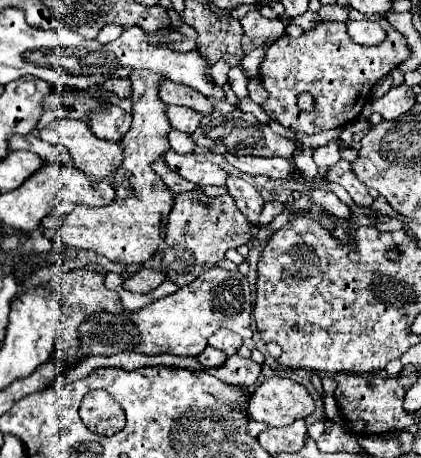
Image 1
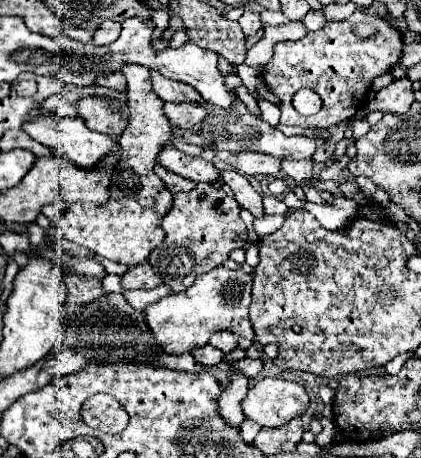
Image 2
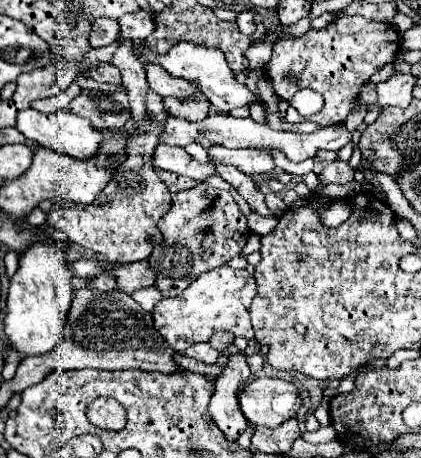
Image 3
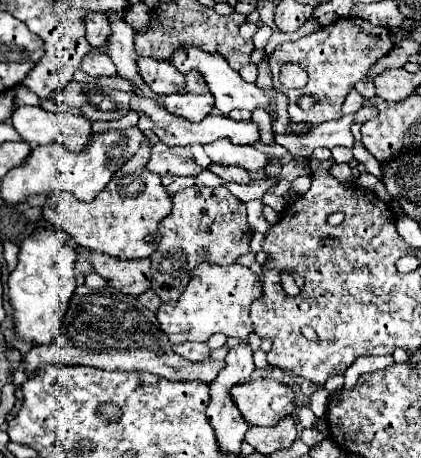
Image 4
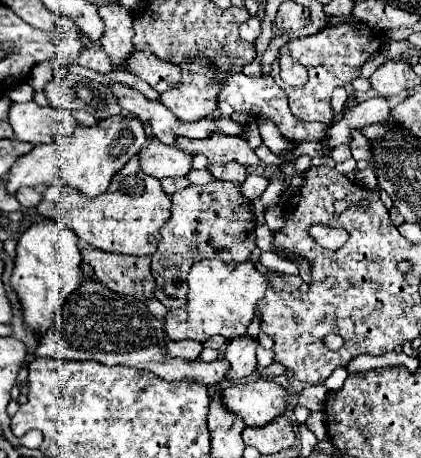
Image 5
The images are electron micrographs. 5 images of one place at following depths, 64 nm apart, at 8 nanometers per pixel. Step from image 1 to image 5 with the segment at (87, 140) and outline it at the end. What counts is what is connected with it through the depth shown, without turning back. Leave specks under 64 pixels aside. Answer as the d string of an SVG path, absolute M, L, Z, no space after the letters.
M12 102L8 110L8 122L14 136L22 142L42 144L52 142L60 136L70 136L78 122L68 110L58 110L52 106L38 106L32 102Z

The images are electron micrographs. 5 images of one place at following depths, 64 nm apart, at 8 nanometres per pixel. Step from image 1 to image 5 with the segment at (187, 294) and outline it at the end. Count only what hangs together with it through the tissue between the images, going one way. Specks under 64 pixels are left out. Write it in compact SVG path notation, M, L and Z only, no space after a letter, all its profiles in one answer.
M200 260L190 268L188 274L188 304L186 310L172 308L166 314L164 330L172 340L198 340L204 342L214 334L224 338L234 338L246 332L252 312L258 300L264 298L268 288L294 292L302 284L300 274L276 274L276 272L258 272L256 264L246 262L224 262L224 260Z

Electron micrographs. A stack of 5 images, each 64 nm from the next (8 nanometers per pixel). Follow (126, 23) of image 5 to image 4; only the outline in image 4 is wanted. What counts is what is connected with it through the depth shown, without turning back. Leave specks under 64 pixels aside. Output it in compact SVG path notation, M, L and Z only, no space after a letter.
M108 12L106 16L112 28L112 34L108 38L108 44L104 46L104 52L116 64L118 74L132 80L138 86L138 90L134 90L136 94L156 98L156 94L142 82L142 78L136 72L138 55L134 52L134 28L128 28L128 24L124 24L124 16L116 16L116 12Z

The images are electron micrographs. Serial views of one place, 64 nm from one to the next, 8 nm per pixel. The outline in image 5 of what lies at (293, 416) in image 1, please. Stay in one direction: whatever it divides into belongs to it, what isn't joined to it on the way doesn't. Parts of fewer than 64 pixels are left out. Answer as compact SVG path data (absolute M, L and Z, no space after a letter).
M270 380L232 384L220 396L224 408L240 416L246 426L264 426L272 422L284 412L288 402L286 390Z

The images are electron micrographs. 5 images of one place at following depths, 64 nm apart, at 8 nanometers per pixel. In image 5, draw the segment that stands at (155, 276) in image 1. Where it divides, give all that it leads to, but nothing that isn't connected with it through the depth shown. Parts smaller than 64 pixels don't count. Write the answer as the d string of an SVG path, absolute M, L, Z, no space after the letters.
M84 246L82 258L94 268L96 278L112 292L122 296L134 296L142 302L154 298L156 280L150 274L150 256L136 258Z

